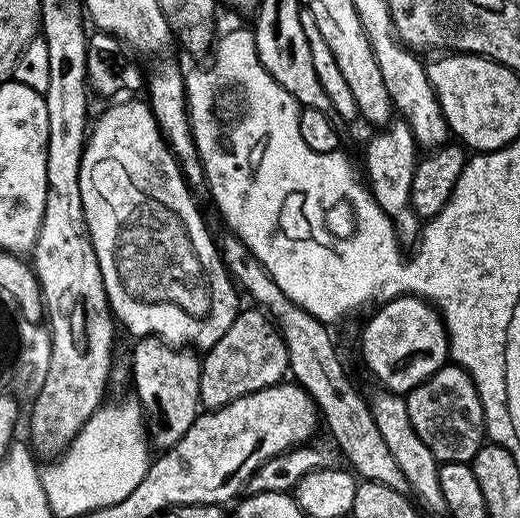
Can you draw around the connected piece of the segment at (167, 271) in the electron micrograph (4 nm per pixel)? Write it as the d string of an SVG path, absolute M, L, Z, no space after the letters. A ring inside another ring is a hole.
M137 97L125 98L110 102L113 104L92 120L79 169L85 226L97 255L109 310L118 320L129 315L134 336L166 341L186 339L198 343L201 349L211 348L235 321L239 310L238 288L225 270L218 244L215 239L213 243L205 228L205 219L193 200L194 192L158 129L148 102L140 103Z

